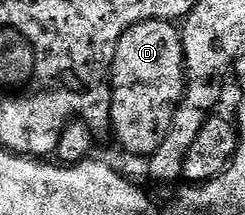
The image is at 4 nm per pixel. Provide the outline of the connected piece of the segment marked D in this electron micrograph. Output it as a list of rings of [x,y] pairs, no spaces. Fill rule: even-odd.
[[[134,22],[115,48],[111,132],[129,154],[153,154],[167,136],[185,91],[180,29],[172,22]]]

